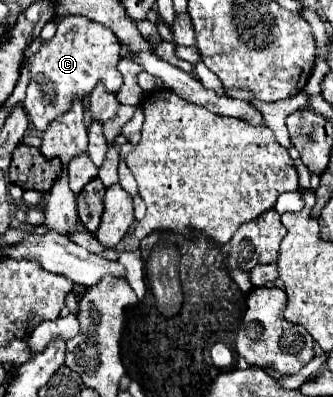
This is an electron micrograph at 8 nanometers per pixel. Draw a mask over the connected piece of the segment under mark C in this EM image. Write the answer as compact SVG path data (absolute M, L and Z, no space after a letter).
M64 16L56 22L56 28L54 38L44 40L30 62L30 84L24 108L38 130L44 130L54 118L64 114L74 98L84 98L92 92L98 80L104 80L104 86L110 92L118 92L122 86L122 74L116 68L120 60L120 44L114 32L82 16Z

